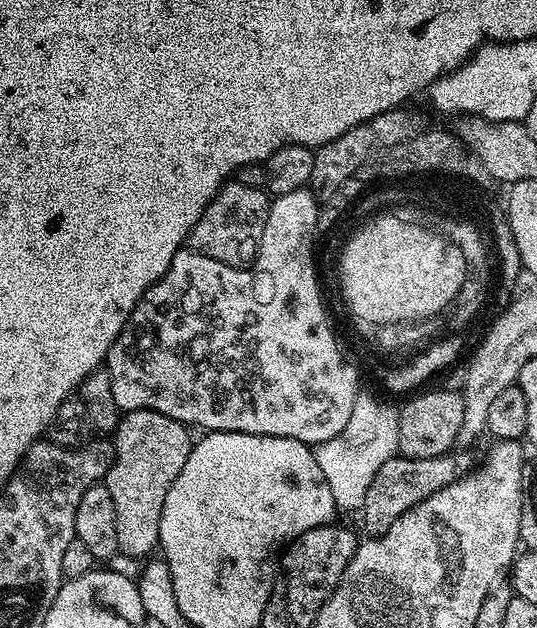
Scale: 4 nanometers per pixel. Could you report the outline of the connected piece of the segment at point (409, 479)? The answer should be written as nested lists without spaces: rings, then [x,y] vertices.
[[[452,450],[445,455],[434,458],[410,458],[395,455],[388,460],[370,482],[362,515],[364,515],[365,533],[379,534],[384,532],[406,510],[410,510],[418,502],[430,498],[438,490],[442,490],[459,476],[464,476],[474,467],[473,453],[468,450]]]

